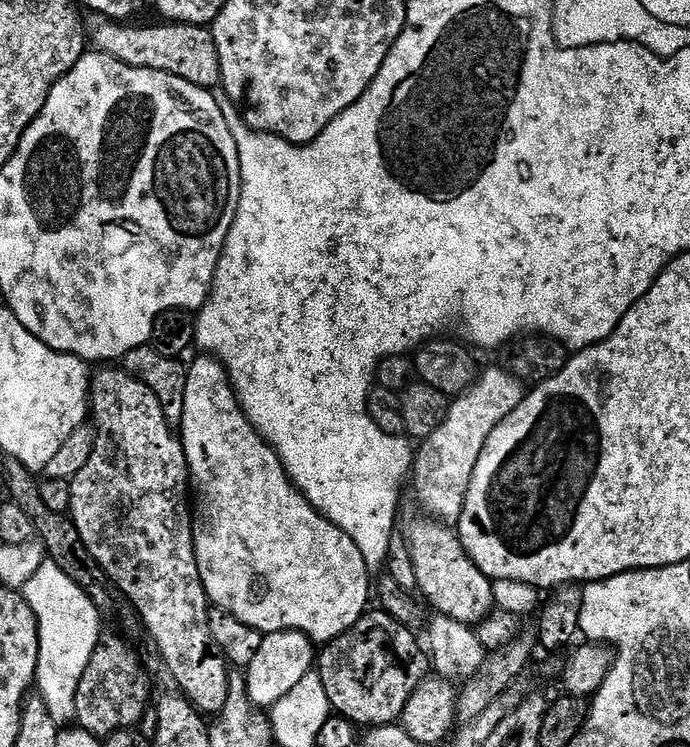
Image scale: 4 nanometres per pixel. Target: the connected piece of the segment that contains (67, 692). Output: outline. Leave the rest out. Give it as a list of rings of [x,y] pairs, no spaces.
[[[47,558],[38,566],[34,578],[26,582],[22,595],[36,619],[36,639],[40,647],[35,687],[40,687],[38,694],[46,702],[46,710],[50,710],[50,718],[54,718],[57,726],[71,725],[76,718],[78,682],[82,674],[86,674],[90,654],[94,654],[102,635],[101,609],[96,608],[90,597]]]

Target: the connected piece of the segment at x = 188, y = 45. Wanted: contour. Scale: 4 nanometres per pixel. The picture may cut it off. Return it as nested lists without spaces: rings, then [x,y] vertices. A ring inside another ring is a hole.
[[[100,22],[92,32],[92,40],[90,36],[90,44],[95,51],[112,56],[118,62],[126,62],[126,66],[174,74],[178,78],[186,78],[191,84],[197,84],[199,88],[215,89],[215,84],[217,87],[221,83],[220,59],[211,27],[203,24],[159,23],[135,28],[132,22]]]

